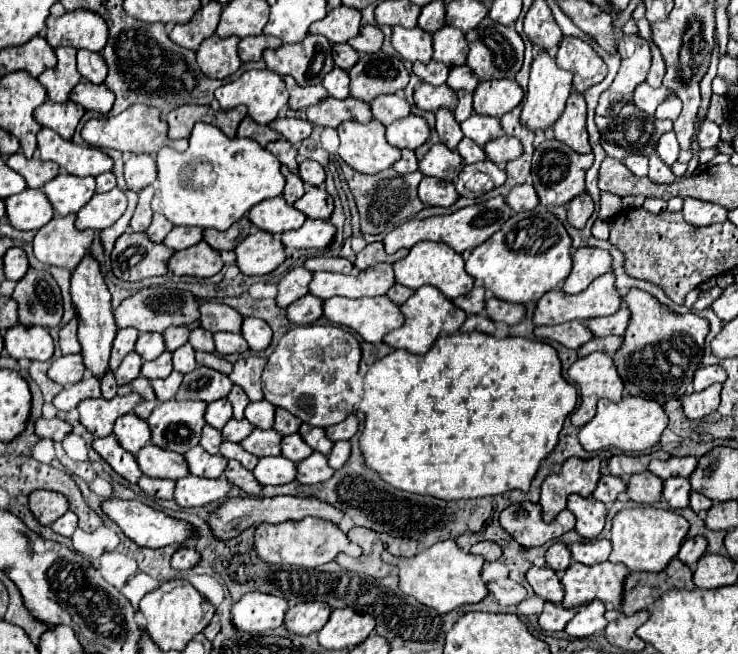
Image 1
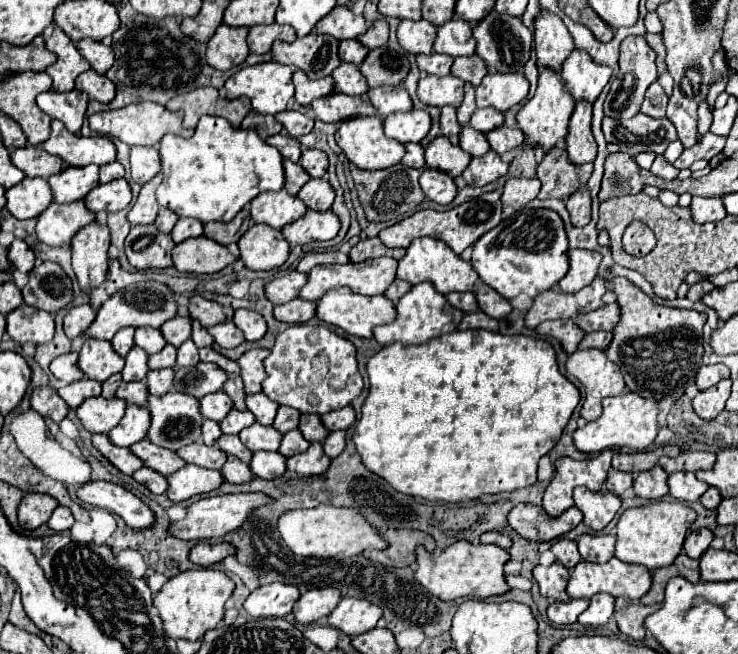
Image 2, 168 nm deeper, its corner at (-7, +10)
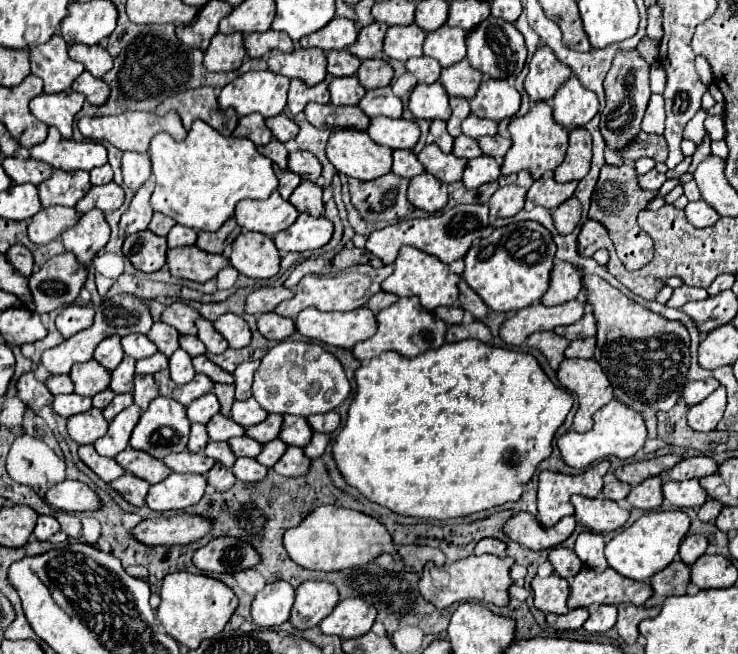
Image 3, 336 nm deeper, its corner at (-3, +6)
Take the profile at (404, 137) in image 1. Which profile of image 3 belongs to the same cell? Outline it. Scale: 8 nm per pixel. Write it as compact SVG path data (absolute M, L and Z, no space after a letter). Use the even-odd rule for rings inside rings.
M370 118L370 126L368 126L368 136L380 144L380 146L388 146L392 150L398 148L414 148L414 144L420 138L420 130L416 126L416 122L410 120L394 120L394 118Z

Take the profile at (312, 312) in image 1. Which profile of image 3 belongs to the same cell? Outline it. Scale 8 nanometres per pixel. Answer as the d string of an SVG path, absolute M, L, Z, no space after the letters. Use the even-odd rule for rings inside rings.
M268 312L268 314L262 314L256 322L258 326L258 332L268 338L268 340L286 340L292 332L294 332L294 320L290 318L282 318L274 312Z

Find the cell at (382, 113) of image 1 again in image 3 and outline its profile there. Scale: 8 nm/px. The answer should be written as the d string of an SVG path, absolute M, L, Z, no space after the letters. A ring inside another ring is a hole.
M390 86L368 90L366 96L360 100L358 108L374 118L374 116L388 116L388 118L400 118L402 116L402 100L394 96Z

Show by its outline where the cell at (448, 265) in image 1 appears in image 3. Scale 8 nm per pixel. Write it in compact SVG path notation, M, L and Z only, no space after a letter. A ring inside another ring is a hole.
M402 246L396 260L394 272L382 282L382 290L396 296L418 296L420 306L426 310L434 310L438 306L454 306L458 304L458 280L460 276L452 274L446 264L442 264L436 256L414 250L412 246Z

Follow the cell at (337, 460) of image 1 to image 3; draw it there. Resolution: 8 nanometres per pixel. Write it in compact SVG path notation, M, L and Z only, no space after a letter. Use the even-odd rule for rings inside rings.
M314 432L314 434L312 434L312 440L308 442L308 446L304 446L304 454L306 454L310 460L320 458L320 456L324 454L328 442L330 442L328 434L318 434L318 432Z

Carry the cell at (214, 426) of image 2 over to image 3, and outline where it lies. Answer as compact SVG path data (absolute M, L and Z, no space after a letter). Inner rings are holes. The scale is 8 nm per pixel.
M192 424L190 428L190 440L188 440L188 450L190 452L202 452L208 444L208 434L204 424Z

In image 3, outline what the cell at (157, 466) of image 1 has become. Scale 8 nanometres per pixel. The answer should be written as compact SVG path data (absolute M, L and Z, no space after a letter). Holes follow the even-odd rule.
M130 446L124 452L120 452L114 460L126 472L132 472L134 476L146 480L148 484L158 484L158 482L162 482L170 474L168 466L162 460L156 460L156 458L144 454L144 452L136 452Z

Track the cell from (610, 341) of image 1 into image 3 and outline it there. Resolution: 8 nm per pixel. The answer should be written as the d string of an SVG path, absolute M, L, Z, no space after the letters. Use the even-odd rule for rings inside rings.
M578 338L566 348L566 358L592 358L596 338Z

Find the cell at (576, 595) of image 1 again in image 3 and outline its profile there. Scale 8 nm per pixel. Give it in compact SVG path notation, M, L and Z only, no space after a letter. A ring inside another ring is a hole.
M582 568L572 578L568 606L572 610L600 606L600 604L620 604L620 602L632 602L634 606L644 606L644 602L650 596L652 596L650 582L636 582L624 578L612 568L606 568L604 572Z

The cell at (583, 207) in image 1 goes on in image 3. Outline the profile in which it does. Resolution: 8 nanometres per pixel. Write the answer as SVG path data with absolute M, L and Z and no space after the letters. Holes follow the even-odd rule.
M574 196L568 198L568 202L560 204L560 206L552 212L556 230L558 230L560 234L570 234L570 232L578 226L578 222L580 222L580 212L582 212L580 202L578 202Z

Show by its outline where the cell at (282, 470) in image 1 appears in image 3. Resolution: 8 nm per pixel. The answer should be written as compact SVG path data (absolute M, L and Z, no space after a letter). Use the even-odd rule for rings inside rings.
M236 458L232 472L242 482L260 482L266 476L268 468L258 464L254 458Z

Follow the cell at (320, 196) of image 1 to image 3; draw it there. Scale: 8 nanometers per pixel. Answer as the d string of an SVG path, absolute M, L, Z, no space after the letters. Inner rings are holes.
M308 180L300 182L300 186L292 192L290 202L296 206L298 212L306 212L310 216L320 216L324 210L322 188L314 182L308 182Z

